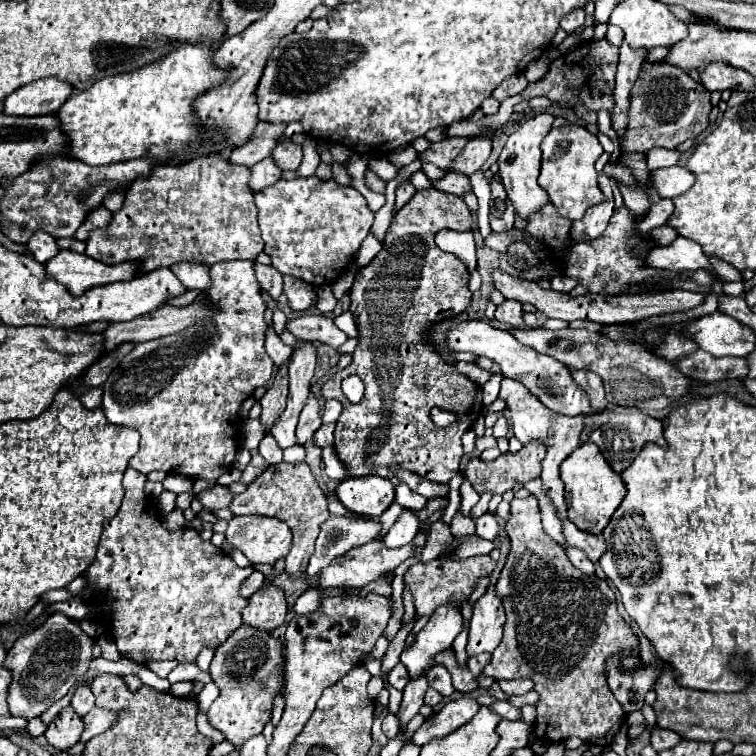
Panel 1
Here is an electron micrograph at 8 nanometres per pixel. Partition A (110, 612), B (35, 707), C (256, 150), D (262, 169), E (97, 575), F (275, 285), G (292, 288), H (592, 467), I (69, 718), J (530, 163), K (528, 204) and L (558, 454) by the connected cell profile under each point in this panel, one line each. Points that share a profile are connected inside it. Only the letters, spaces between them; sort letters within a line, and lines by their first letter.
A E
B
C
D
F
G
H
I
J K
L

